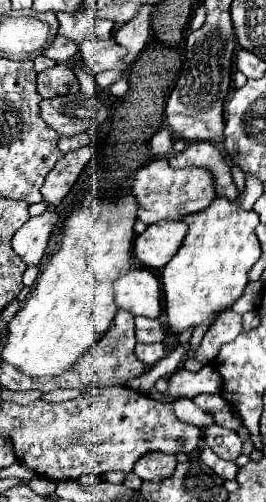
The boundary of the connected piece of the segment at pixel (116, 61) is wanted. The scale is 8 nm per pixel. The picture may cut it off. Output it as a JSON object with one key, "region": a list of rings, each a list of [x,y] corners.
{"region":[[[95,17],[93,34],[89,34],[87,40],[83,40],[83,44],[79,46],[81,60],[91,76],[97,76],[103,70],[125,72],[127,68],[123,64],[127,50],[111,38],[113,27],[114,24],[110,20]]]}

